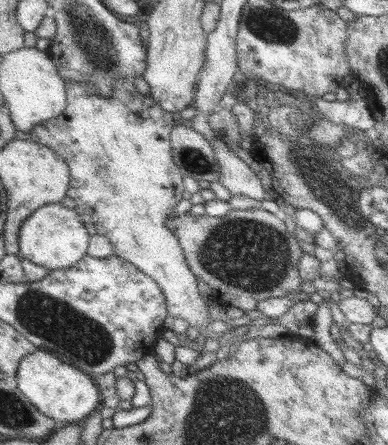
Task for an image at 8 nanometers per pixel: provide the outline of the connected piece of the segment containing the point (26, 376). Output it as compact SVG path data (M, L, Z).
M38 349L21 359L17 369L17 388L23 396L41 414L54 420L55 425L77 424L84 421L97 405L102 403L102 397L95 378L81 372L73 365L65 364L53 353Z

